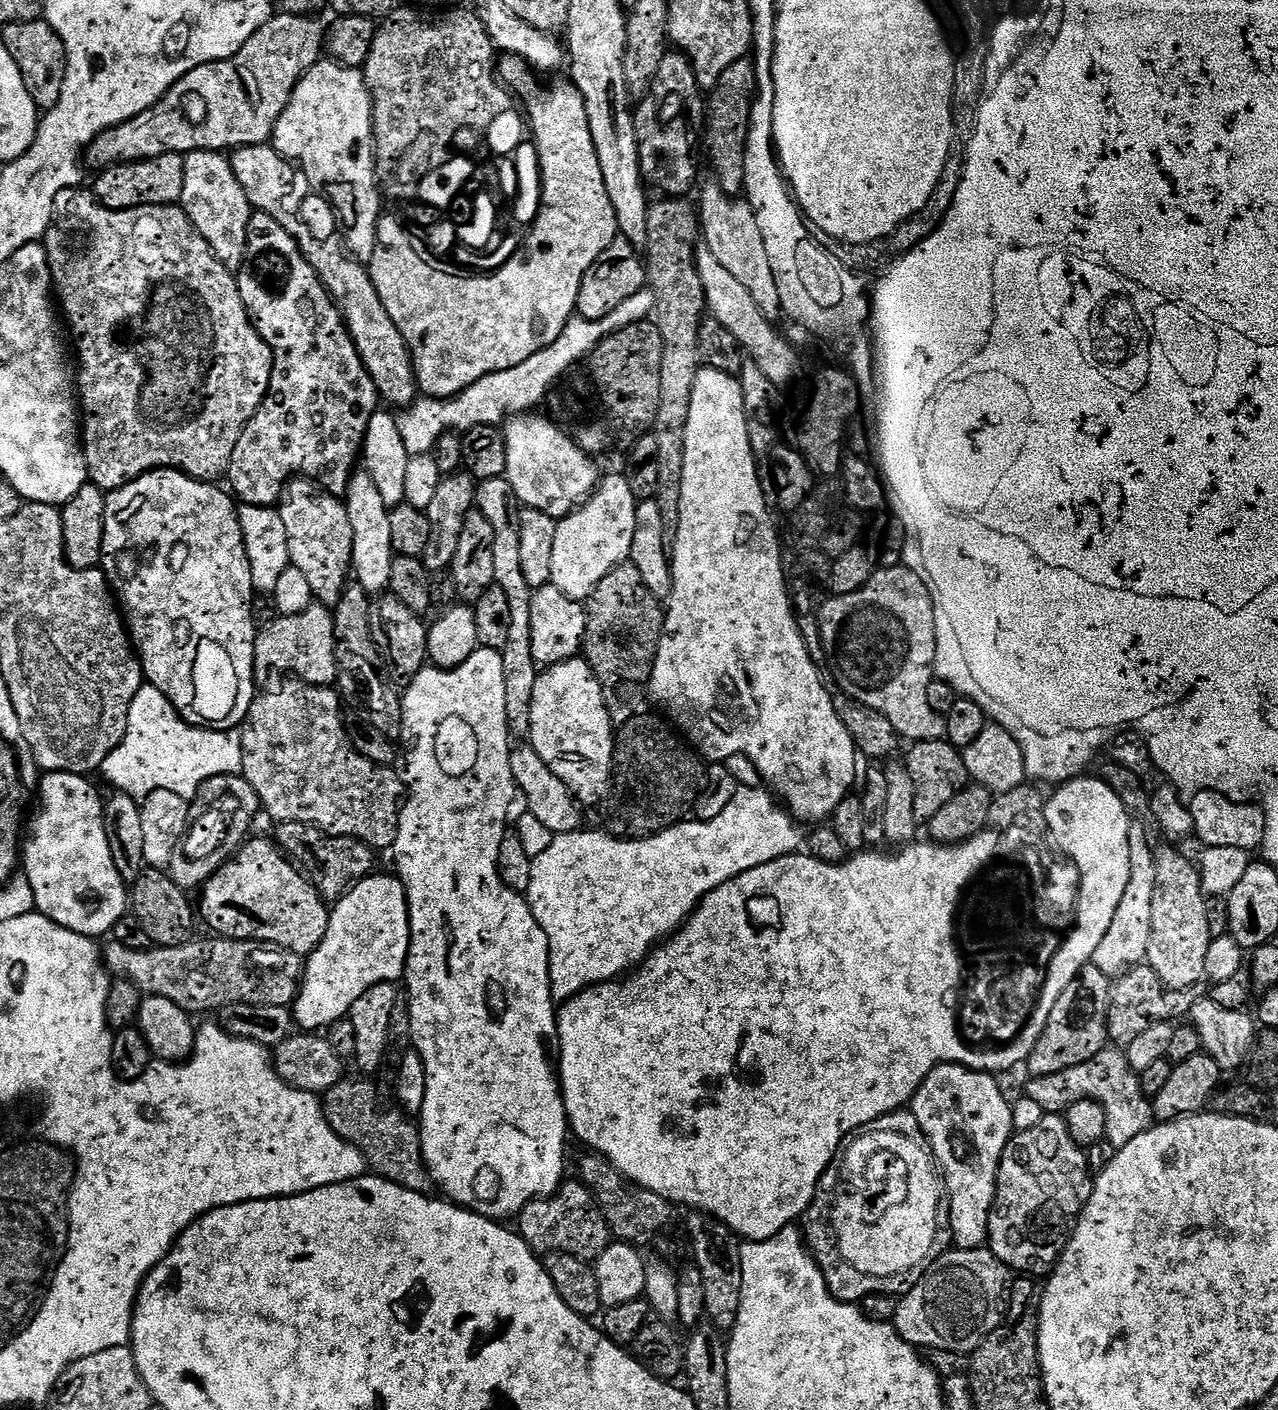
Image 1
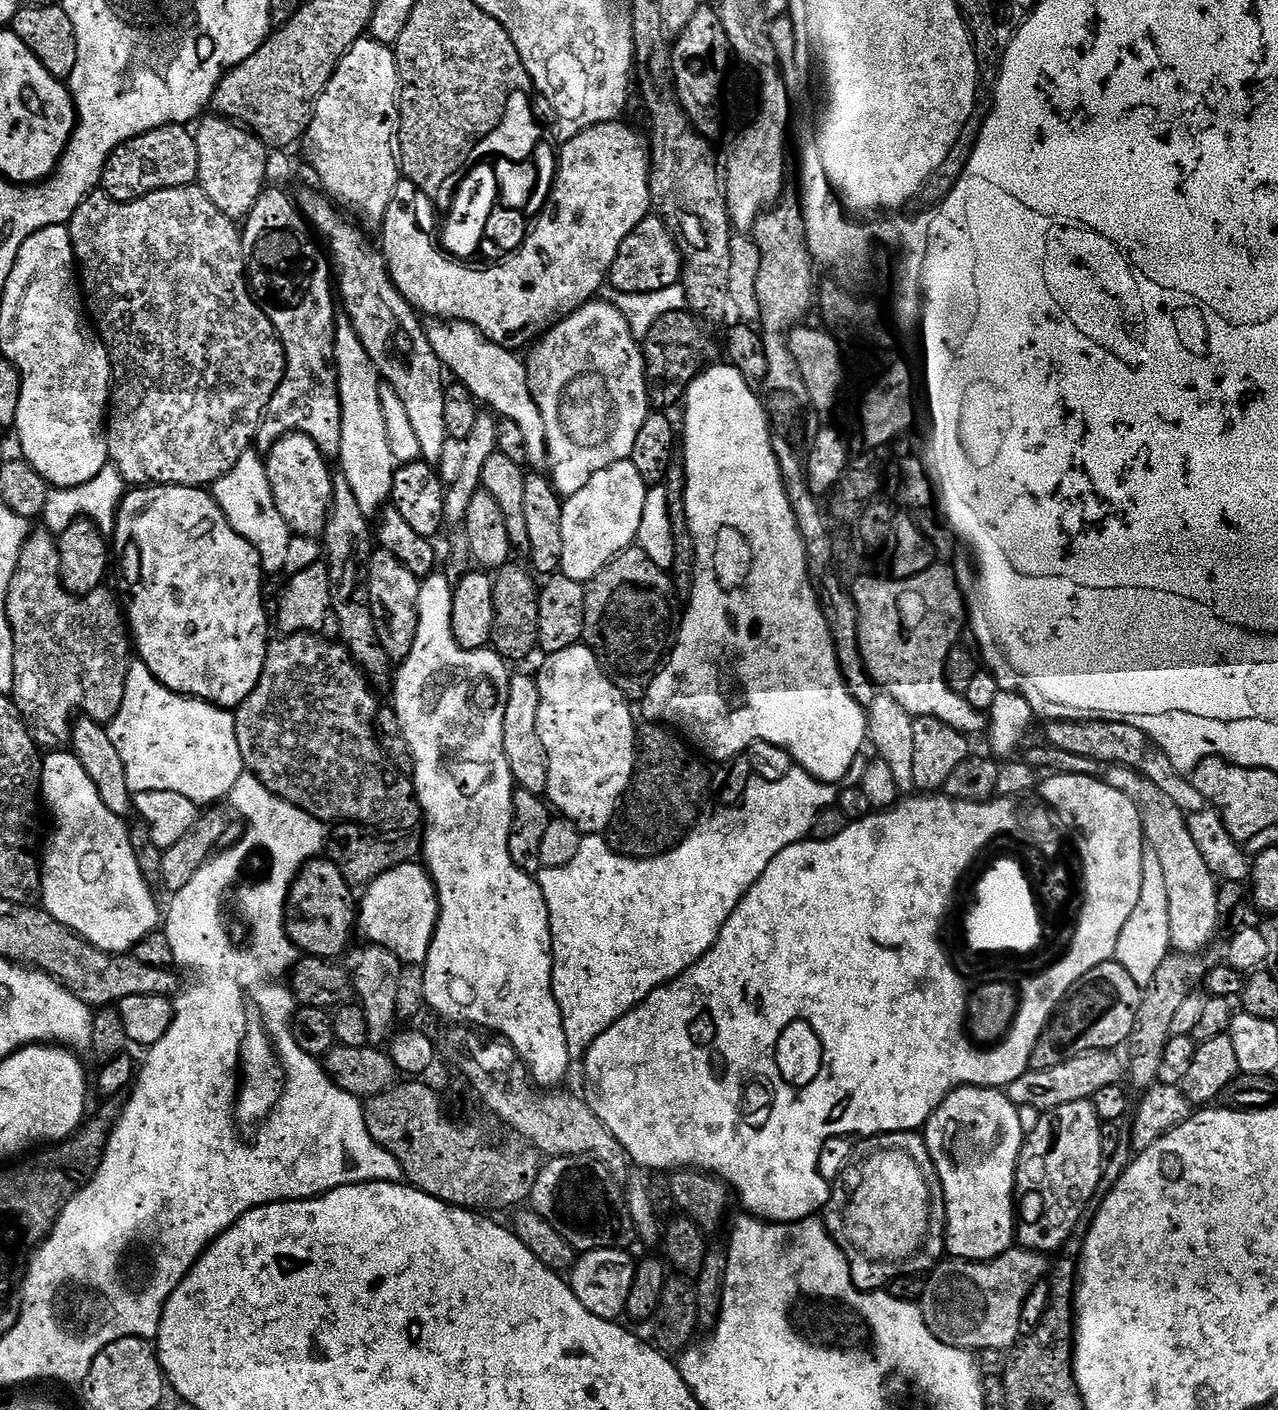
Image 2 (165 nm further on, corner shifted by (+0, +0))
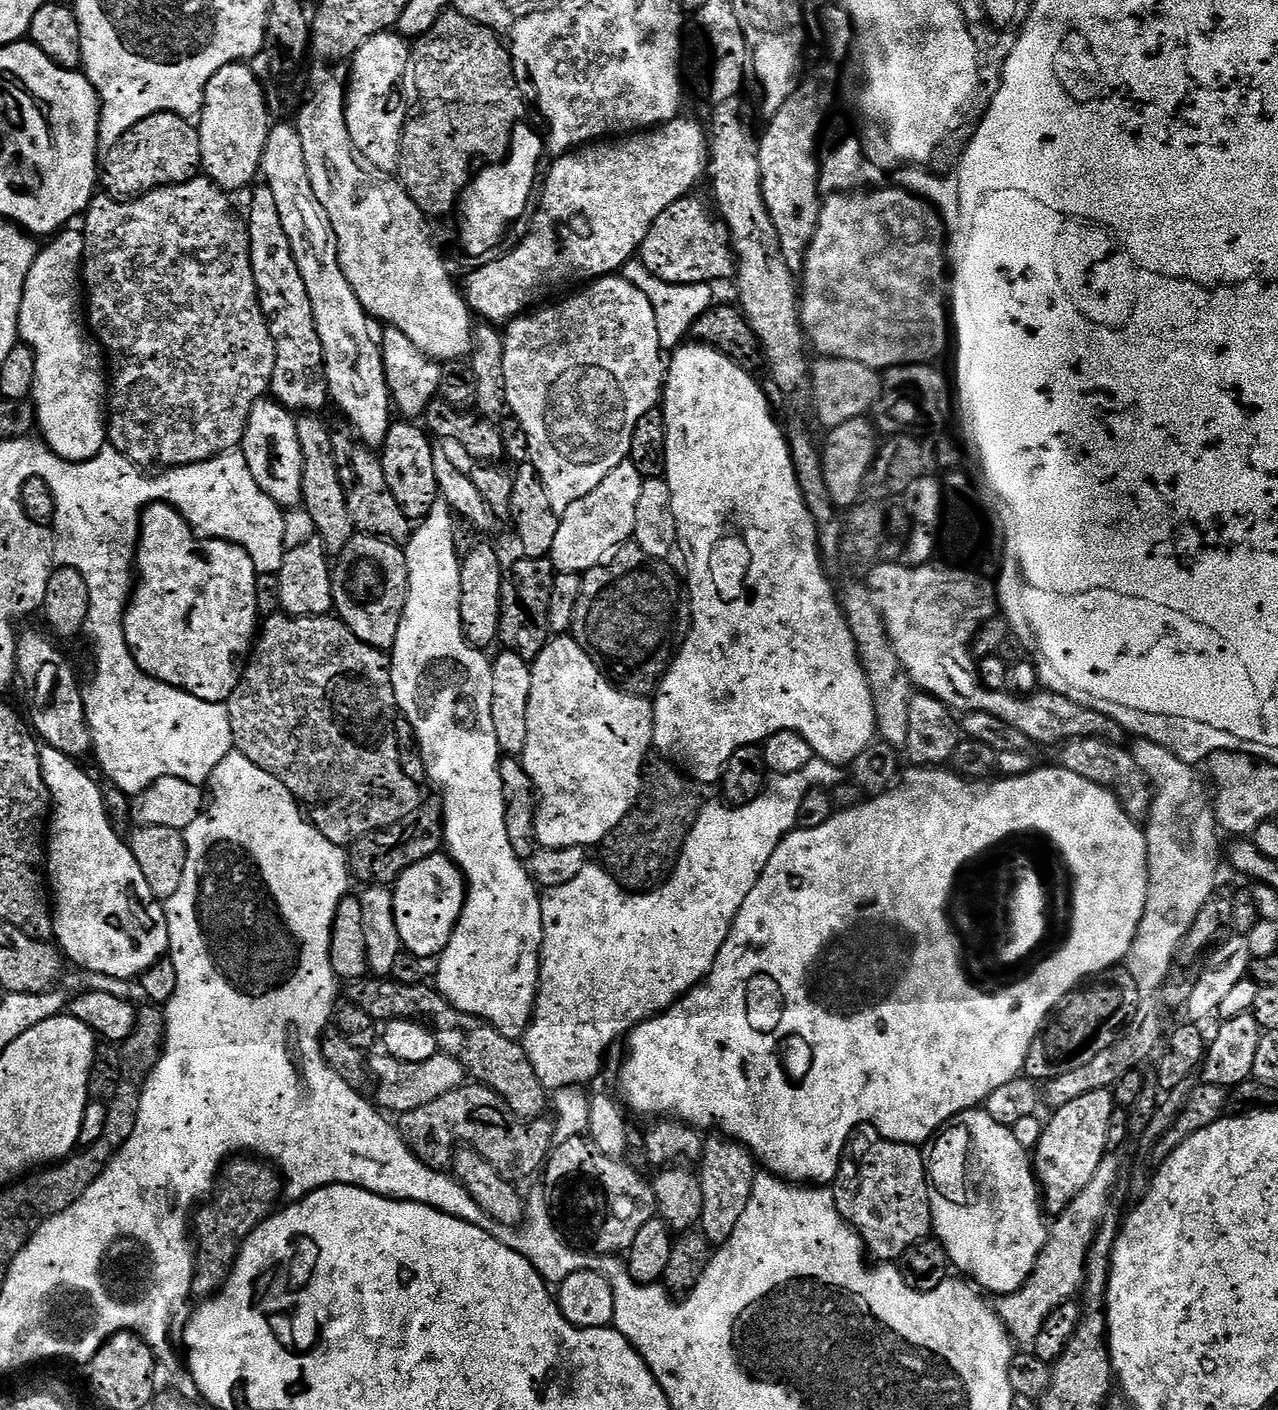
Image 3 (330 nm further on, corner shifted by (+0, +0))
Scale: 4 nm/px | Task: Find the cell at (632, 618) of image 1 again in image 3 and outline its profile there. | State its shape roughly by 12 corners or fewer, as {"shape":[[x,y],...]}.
{"shape":[[636,543],[583,573],[570,633],[655,693],[682,588]]}

